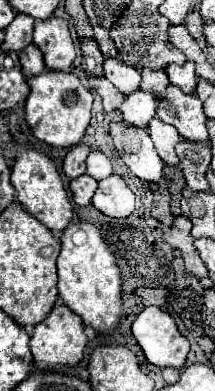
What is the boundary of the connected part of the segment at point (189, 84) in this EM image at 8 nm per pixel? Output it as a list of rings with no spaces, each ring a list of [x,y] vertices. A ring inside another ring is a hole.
[[[185,62],[183,66],[177,64],[169,64],[167,68],[169,74],[169,82],[173,82],[175,86],[179,86],[185,92],[195,92],[197,86],[197,74],[195,74],[195,64],[193,62]]]

